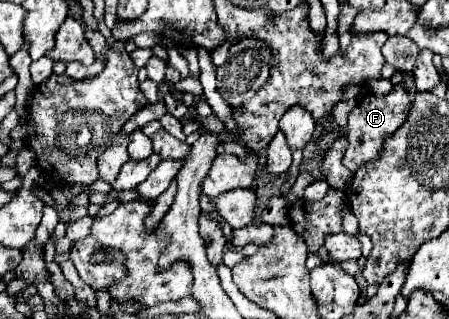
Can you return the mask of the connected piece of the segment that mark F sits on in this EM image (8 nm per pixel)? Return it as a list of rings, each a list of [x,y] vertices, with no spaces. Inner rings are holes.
[[[393,87],[393,91],[385,97],[363,97],[359,101],[359,105],[349,113],[349,123],[347,123],[347,135],[349,135],[349,147],[343,155],[343,163],[345,167],[349,167],[349,171],[357,171],[357,167],[369,163],[371,159],[375,159],[381,151],[383,151],[383,141],[397,131],[397,127],[401,127],[401,123],[407,119],[409,113],[409,93],[403,91],[403,87]]]

